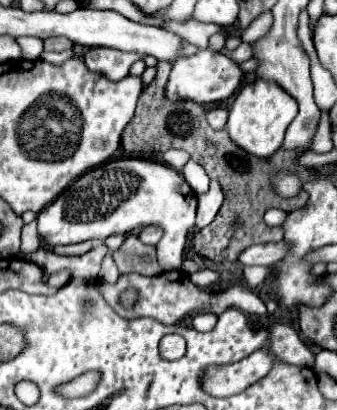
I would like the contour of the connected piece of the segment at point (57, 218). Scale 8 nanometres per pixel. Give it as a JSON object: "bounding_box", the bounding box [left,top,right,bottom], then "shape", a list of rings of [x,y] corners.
{"bounding_box":[38,158,196,270],"shape":[[[118,158],[118,160],[108,160],[102,166],[96,166],[82,174],[78,180],[74,180],[48,208],[38,212],[38,232],[42,240],[50,246],[58,244],[76,244],[84,240],[104,240],[106,236],[112,234],[128,234],[134,228],[142,226],[158,226],[164,230],[164,240],[168,244],[159,243],[156,245],[157,259],[162,270],[178,270],[184,260],[184,250],[186,247],[186,236],[188,230],[194,226],[196,220],[196,194],[184,180],[184,176],[160,162],[146,160],[146,158]]]}

